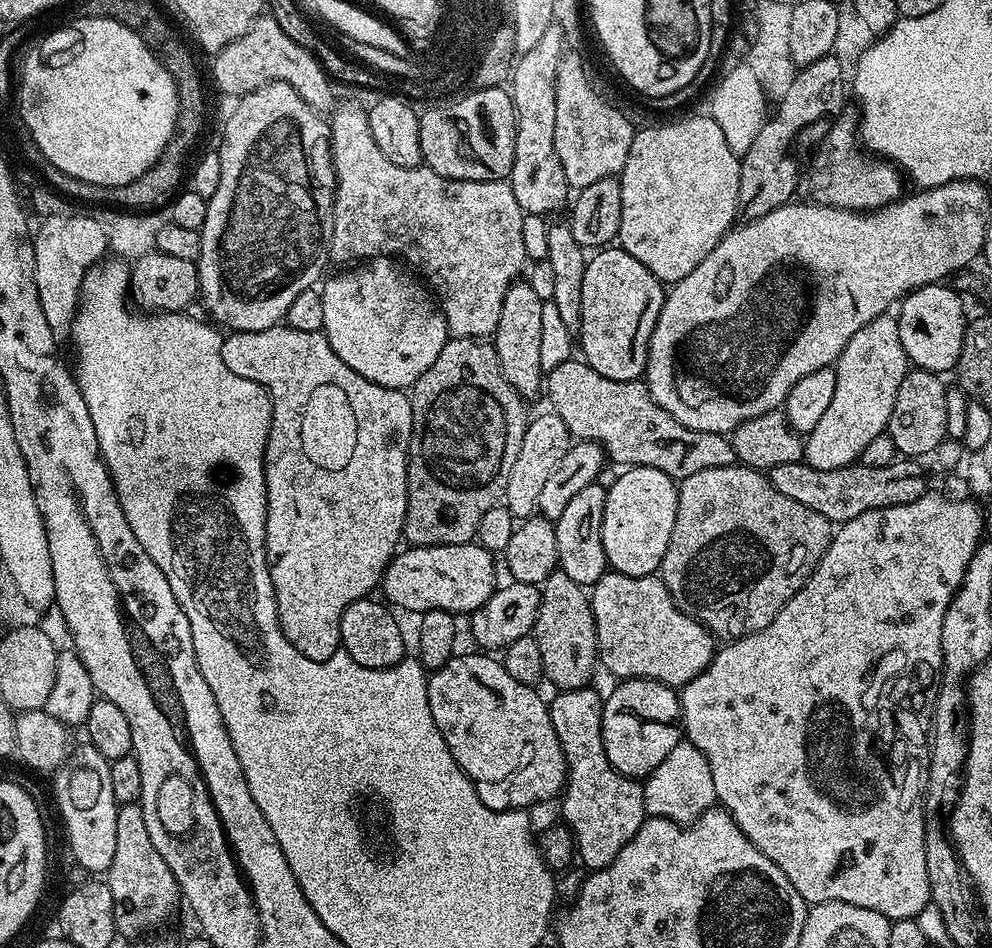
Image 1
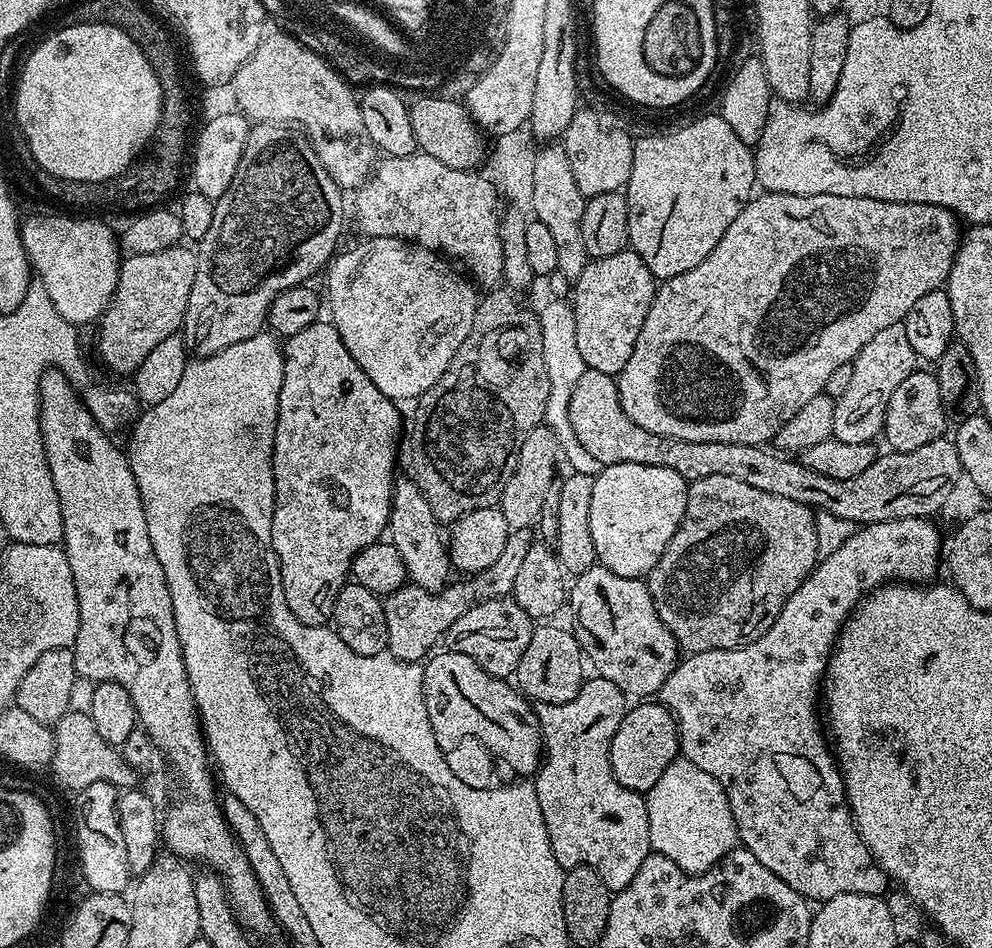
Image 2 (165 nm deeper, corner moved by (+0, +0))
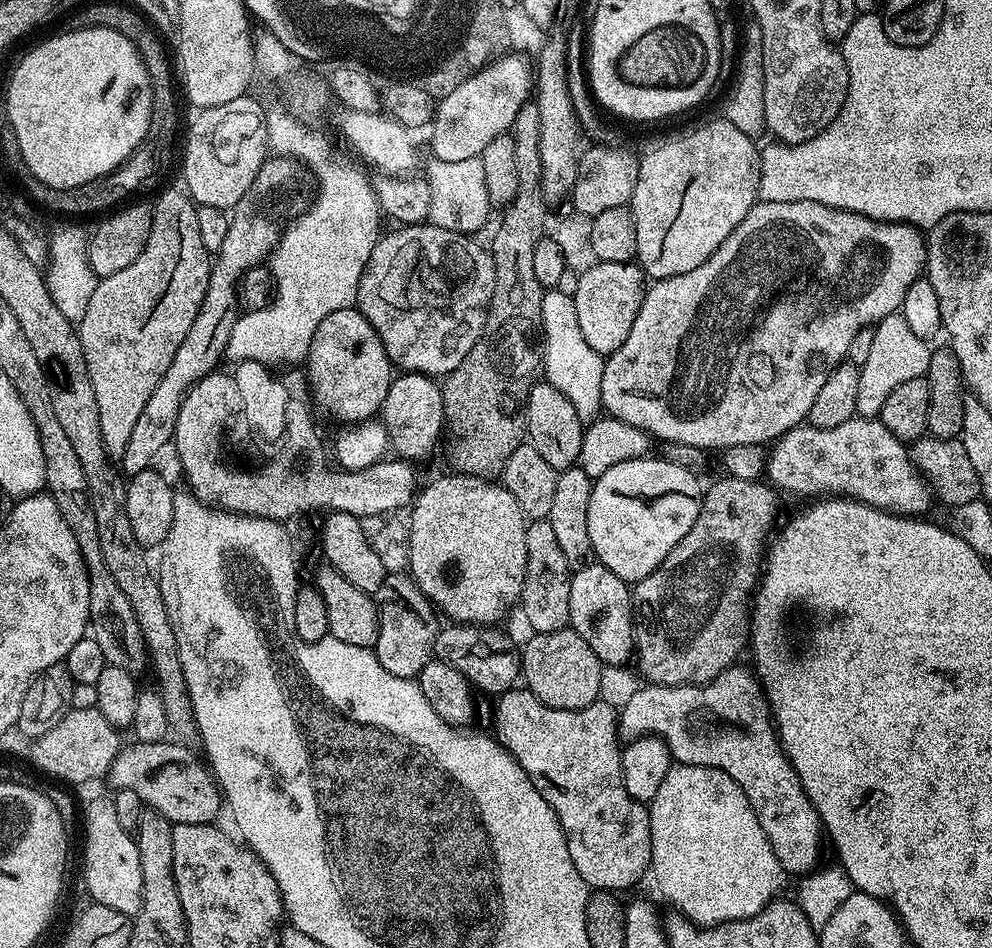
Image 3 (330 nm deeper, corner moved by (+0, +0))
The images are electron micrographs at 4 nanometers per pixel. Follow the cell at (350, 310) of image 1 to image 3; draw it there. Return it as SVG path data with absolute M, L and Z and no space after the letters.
M425 222L395 229L397 232L381 235L360 276L355 307L370 322L401 373L420 373L443 378L453 372L470 354L474 342L484 329L488 317L488 303L494 294L494 262L492 253L471 235L440 229L437 224Z

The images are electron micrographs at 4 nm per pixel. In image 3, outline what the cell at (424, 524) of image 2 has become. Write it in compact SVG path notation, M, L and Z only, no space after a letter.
M420 373L397 375L387 391L380 411L380 420L387 430L391 451L403 461L417 462L430 455L444 430L444 395L441 385Z

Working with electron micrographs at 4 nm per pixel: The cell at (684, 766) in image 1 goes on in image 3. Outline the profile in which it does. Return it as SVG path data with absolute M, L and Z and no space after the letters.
M673 763L672 768L666 774L666 778L662 778L662 786L658 786L658 794L654 794L654 798L650 802L648 817L650 818L650 834L652 835L651 879L656 879L657 890L676 907L673 909L679 915L692 921L693 924L697 926L715 926L725 924L731 920L745 920L750 916L756 916L769 901L781 895L780 887L783 886L784 879L786 879L784 868L778 862L778 858L774 858L774 850L770 846L762 826L758 826L758 818L754 814L746 794L742 794L742 786L738 786L738 782L734 782L734 778L730 778L730 774L710 766Z

